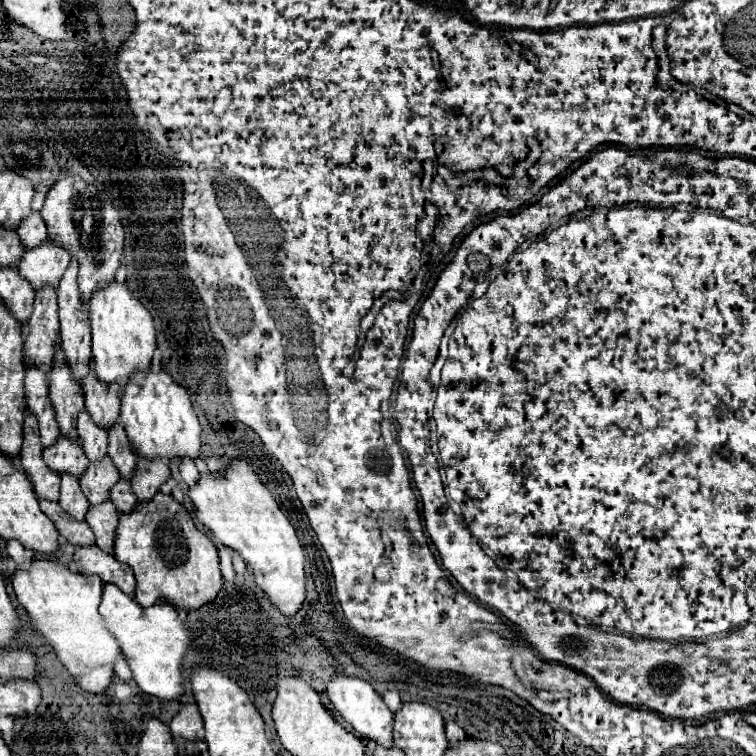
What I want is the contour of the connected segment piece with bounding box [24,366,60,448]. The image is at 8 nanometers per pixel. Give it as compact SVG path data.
M32 366L32 368L26 370L24 392L26 392L26 400L28 400L30 412L34 412L38 416L42 446L44 448L52 446L56 436L60 434L60 430L58 430L58 424L56 424L54 404L50 400L48 386L46 386L46 372L42 368Z

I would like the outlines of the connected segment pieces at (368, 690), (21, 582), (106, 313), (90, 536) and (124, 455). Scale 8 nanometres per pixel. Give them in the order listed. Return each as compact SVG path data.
M336 676L328 682L326 694L328 694L330 702L334 704L334 708L342 714L342 718L348 724L352 724L352 728L358 734L372 738L382 746L392 746L392 716L394 714L384 704L382 696L372 688L370 682L366 682L362 678L354 678L354 676Z
M46 558L32 560L28 570L18 568L12 578L12 586L18 602L26 608L34 622L34 628L56 650L60 662L76 678L76 682L92 694L102 694L112 682L114 660L120 654L120 646L112 632L106 628L98 614L102 596L102 582L96 574L72 572L60 562Z
M118 280L96 288L96 292L92 292L88 308L92 326L92 360L96 374L104 384L118 382L120 386L126 386L126 380L130 380L136 370L144 370L152 362L156 348L154 320L146 306L132 294L128 284Z
M40 500L40 508L50 516L50 520L54 522L56 530L74 546L88 546L94 544L94 532L86 522L80 522L76 518L70 518L58 502L52 500Z
M114 422L108 428L108 456L114 460L120 476L128 476L128 478L132 476L138 456L132 450L132 444L124 426L118 422Z

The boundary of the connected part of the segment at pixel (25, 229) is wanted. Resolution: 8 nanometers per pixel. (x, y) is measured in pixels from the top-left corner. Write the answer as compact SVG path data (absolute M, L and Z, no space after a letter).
M34 210L28 218L24 218L18 226L18 234L20 234L20 240L22 240L24 248L34 248L40 242L44 242L44 238L48 234L46 234L46 224L44 224L42 214Z

